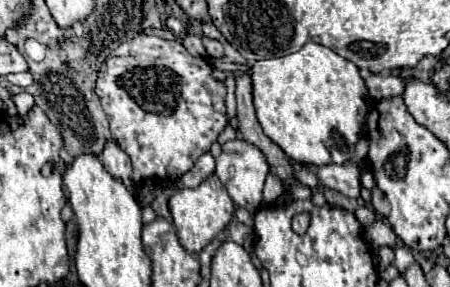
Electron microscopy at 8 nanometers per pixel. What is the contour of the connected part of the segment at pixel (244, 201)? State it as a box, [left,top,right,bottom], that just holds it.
[215,139,269,213]

